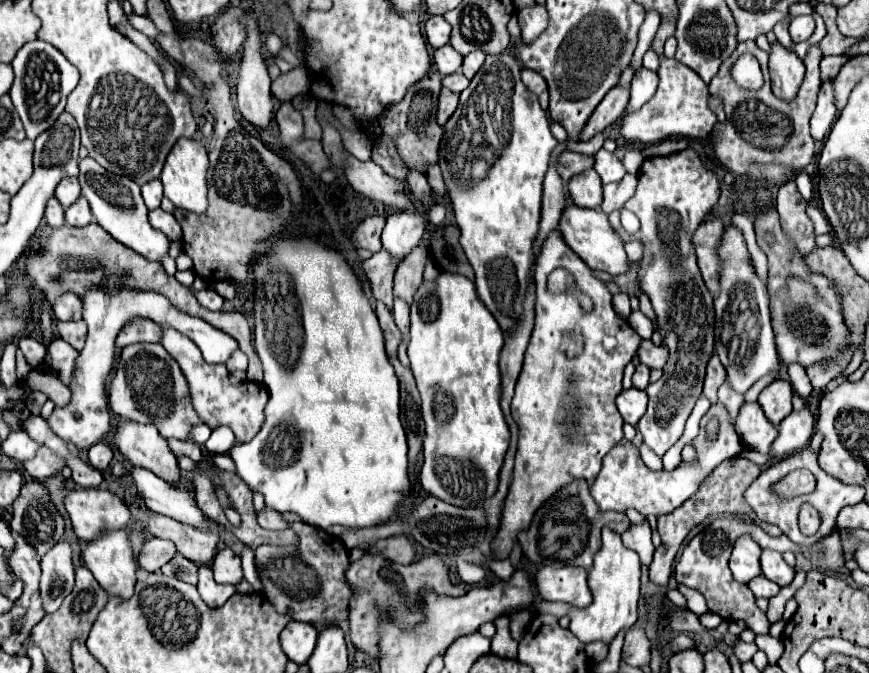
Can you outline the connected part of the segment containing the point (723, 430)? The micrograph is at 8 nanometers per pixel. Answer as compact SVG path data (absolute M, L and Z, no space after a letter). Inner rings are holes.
M716 402L708 408L708 412L702 416L700 420L700 434L690 442L696 448L696 458L692 462L680 462L674 470L650 470L646 468L646 464L640 458L638 448L630 442L630 440L620 440L620 444L616 444L606 456L604 456L604 464L600 474L596 476L594 484L590 486L590 494L594 498L594 502L600 506L600 512L626 512L630 508L638 510L644 516L664 516L674 512L684 500L688 500L698 488L700 484L708 478L708 474L726 458L734 458L742 452L742 444L740 438L734 430L734 424L730 422L730 414L726 410L726 406L722 402ZM710 418L720 418L720 430L718 430L718 438L714 442L706 440L706 422Z

